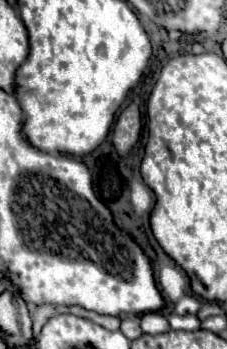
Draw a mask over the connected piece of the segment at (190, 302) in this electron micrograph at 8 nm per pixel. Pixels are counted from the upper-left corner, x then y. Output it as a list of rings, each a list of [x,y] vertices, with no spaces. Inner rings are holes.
[[[185,296],[185,298],[175,302],[175,314],[179,314],[179,316],[183,316],[183,314],[197,314],[199,306],[201,304],[199,304],[199,300],[195,296]]]

